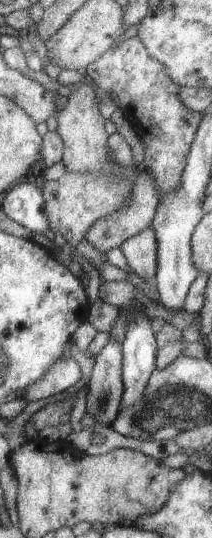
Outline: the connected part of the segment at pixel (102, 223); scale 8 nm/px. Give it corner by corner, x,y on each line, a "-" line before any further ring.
140,169
139,173
135,175
135,187
133,190
135,192
133,192
133,195
120,210
107,215
102,220
95,221
95,224
91,225
91,228
87,231
85,241
89,245
93,245
93,249
97,249
101,253
107,253
112,249
119,248
123,241
127,241
133,235
138,235
143,229
151,226
151,221
155,217
160,199
160,194
151,172

